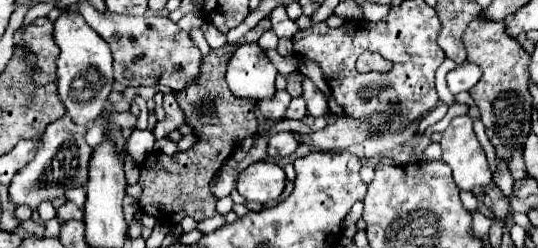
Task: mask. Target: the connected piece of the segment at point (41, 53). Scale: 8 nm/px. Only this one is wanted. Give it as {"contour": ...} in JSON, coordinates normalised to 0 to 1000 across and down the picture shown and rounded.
{"contour":[[[93,73],[63,81],[48,113],[37,177],[67,218],[67,266],[71,266],[71,298],[63,306],[67,331],[86,339],[93,323],[104,323],[100,250],[108,234],[112,194],[100,169],[100,89]]]}

